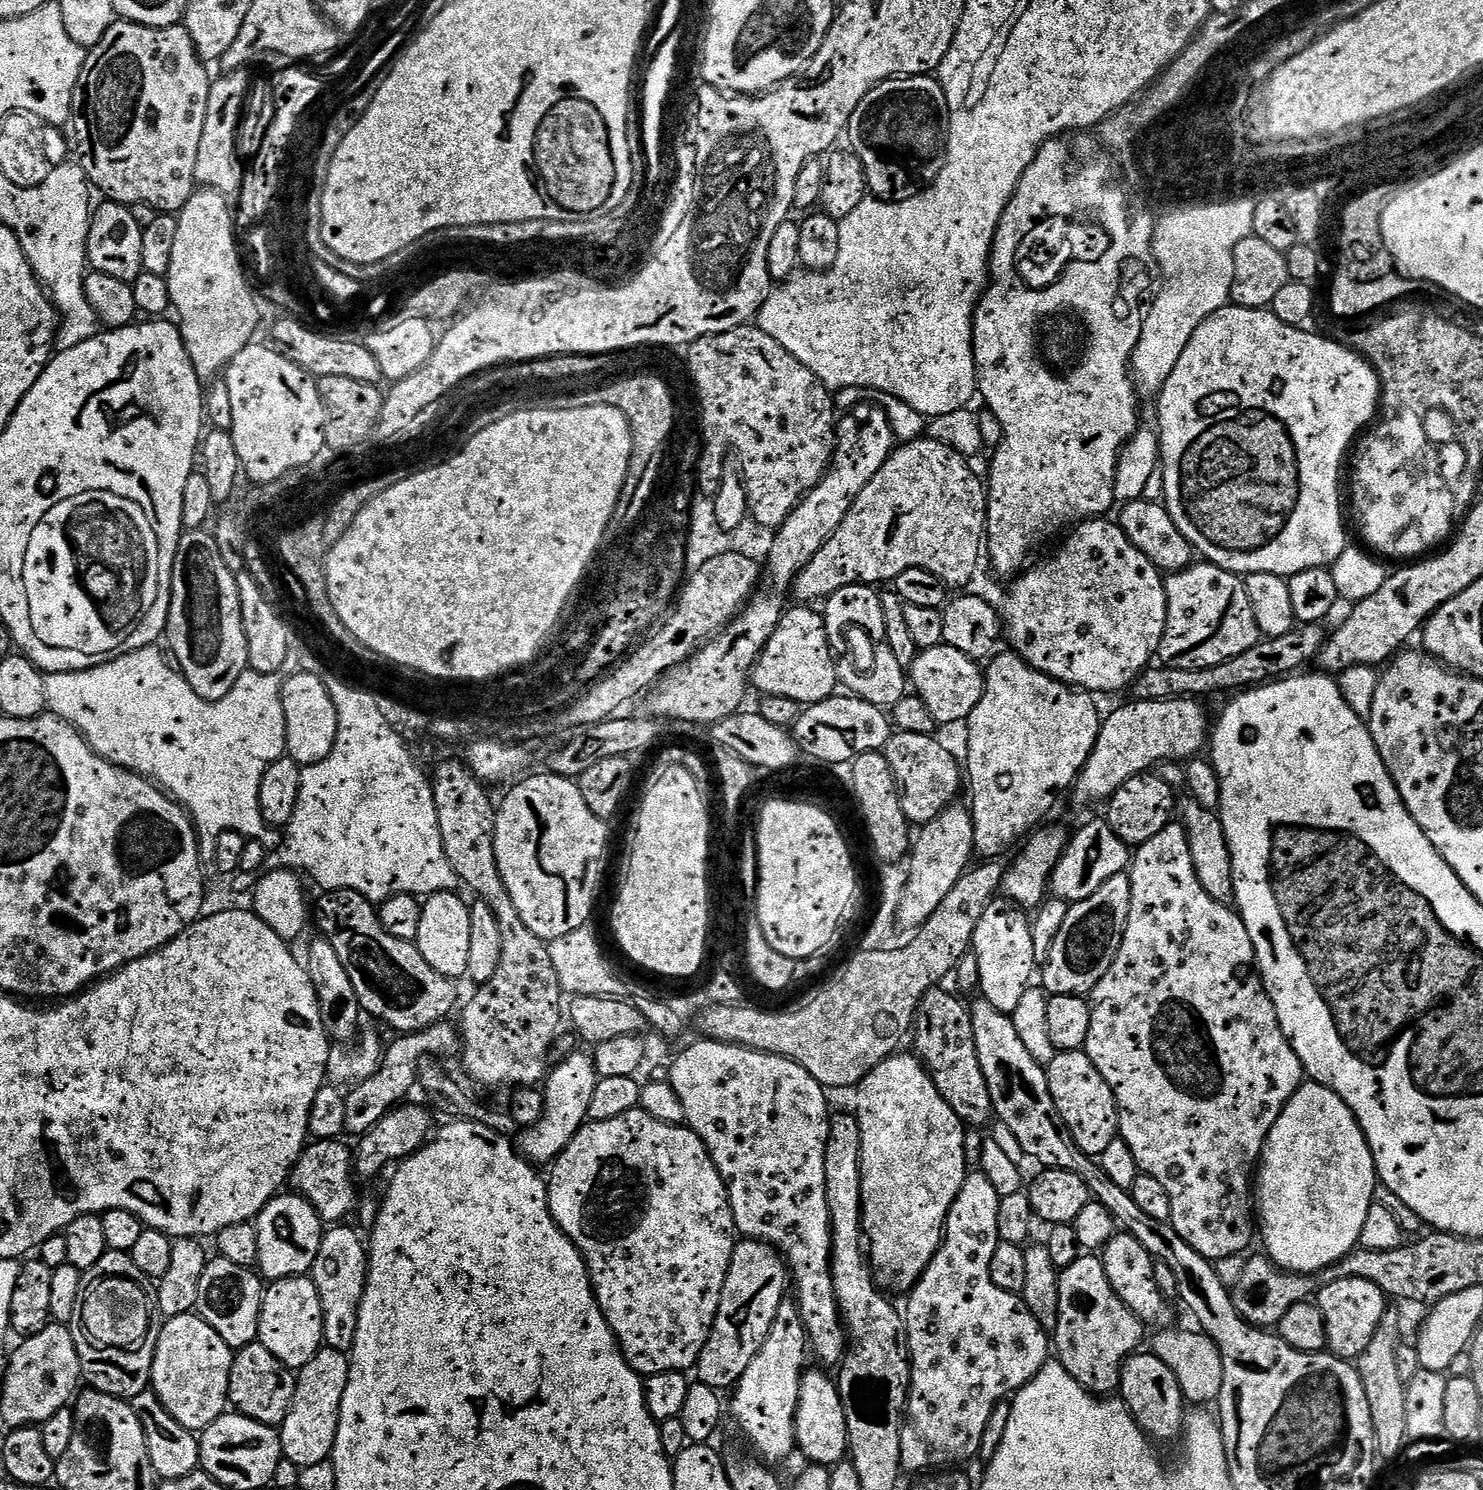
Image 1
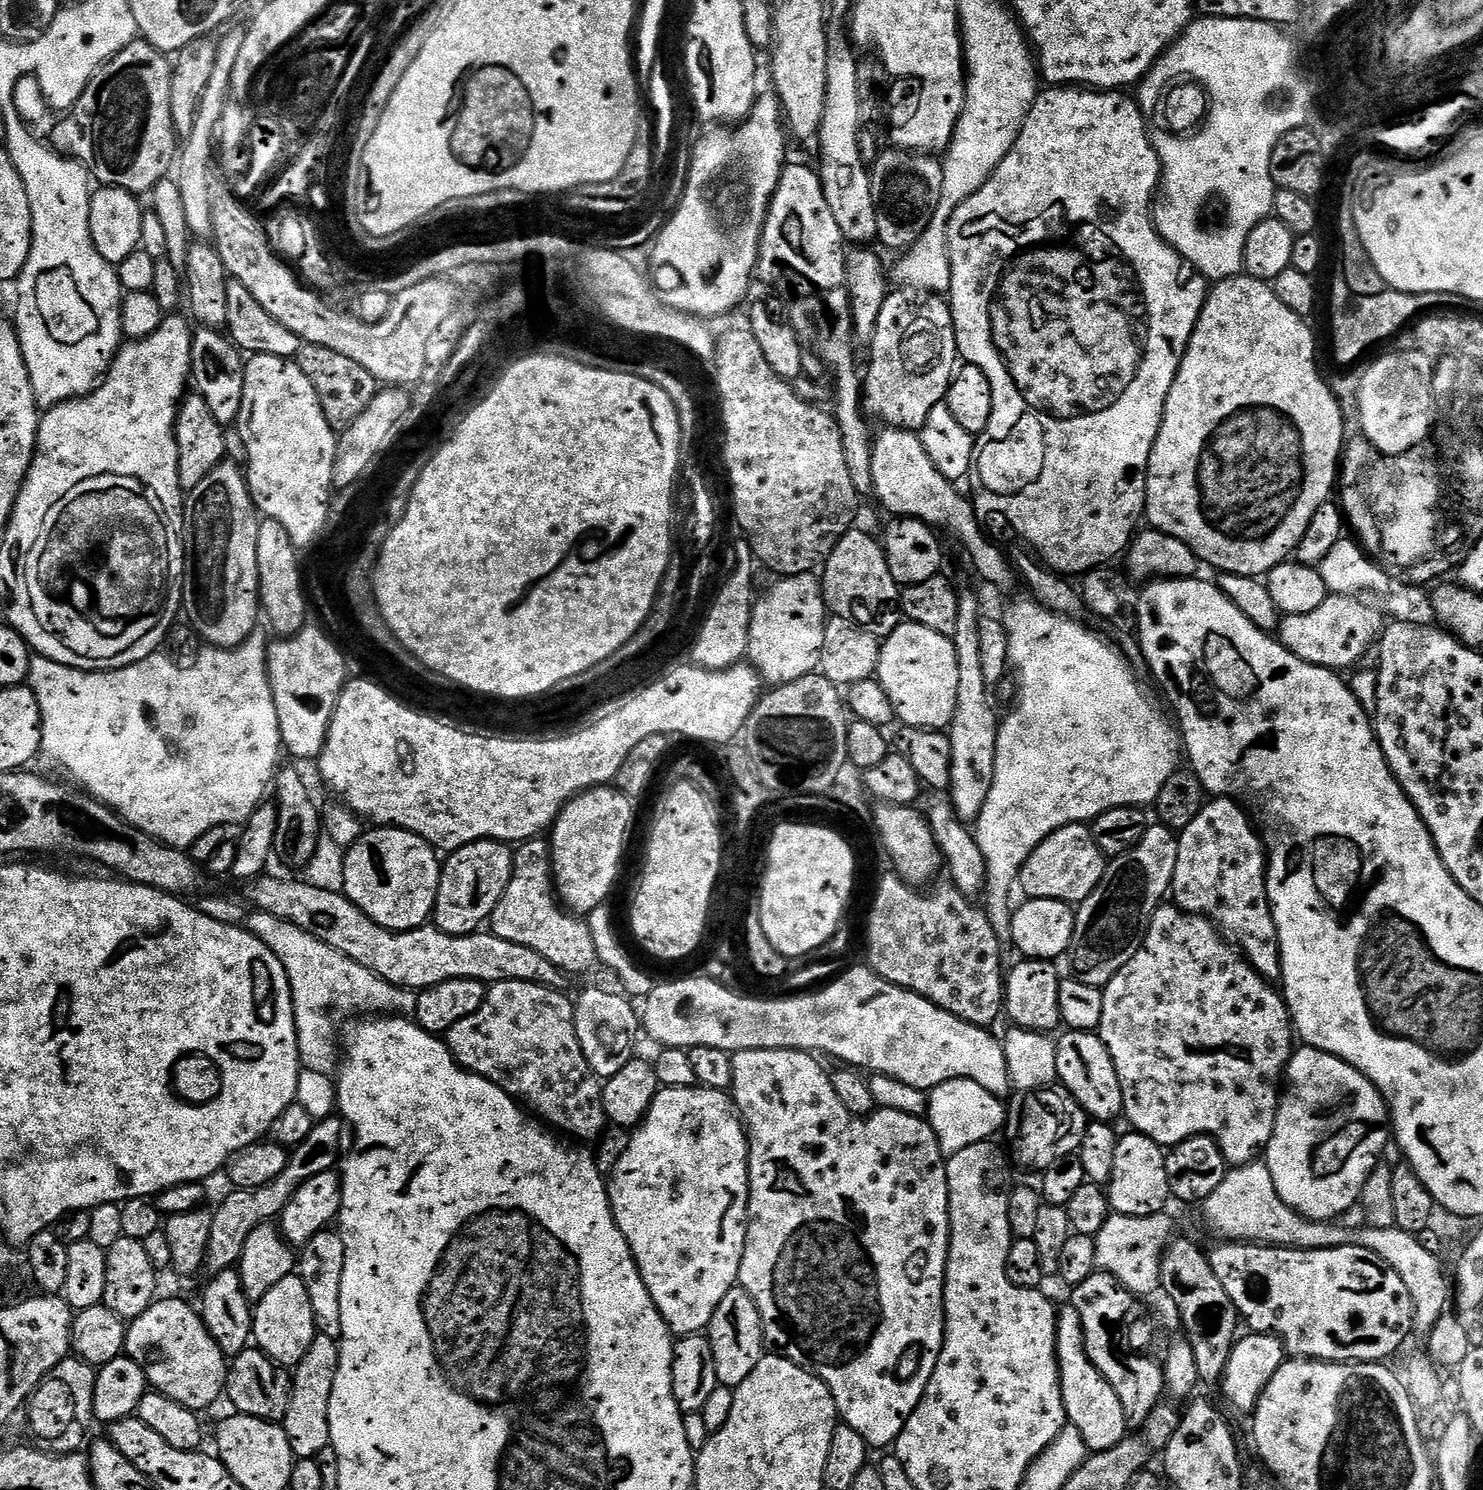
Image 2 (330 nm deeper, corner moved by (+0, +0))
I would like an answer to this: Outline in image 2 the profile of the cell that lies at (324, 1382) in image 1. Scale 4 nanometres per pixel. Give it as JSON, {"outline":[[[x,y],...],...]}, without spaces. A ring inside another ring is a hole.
{"outline":[[[319,1334],[314,1338],[306,1358],[291,1373],[292,1397],[286,1410],[282,1427],[290,1438],[290,1450],[298,1460],[311,1460],[331,1445],[330,1394],[334,1390],[334,1378],[340,1365],[340,1345],[337,1340]]]}

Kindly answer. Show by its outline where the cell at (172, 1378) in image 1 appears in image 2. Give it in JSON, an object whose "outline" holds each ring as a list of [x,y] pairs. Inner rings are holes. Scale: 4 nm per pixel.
{"outline":[[[157,1299],[127,1329],[125,1353],[142,1366],[155,1391],[197,1414],[225,1395],[229,1361],[209,1334],[203,1315],[186,1301]]]}

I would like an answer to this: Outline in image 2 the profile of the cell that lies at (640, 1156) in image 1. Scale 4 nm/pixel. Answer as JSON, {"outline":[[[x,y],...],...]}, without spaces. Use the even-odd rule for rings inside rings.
{"outline":[[[661,1088],[654,1098],[644,1121],[631,1133],[624,1153],[616,1160],[612,1168],[612,1176],[607,1177],[608,1197],[614,1218],[628,1240],[634,1262],[640,1271],[642,1282],[646,1282],[646,1290],[650,1290],[650,1298],[654,1298],[654,1306],[662,1314],[673,1337],[694,1336],[703,1333],[708,1323],[714,1318],[714,1310],[718,1310],[718,1302],[726,1298],[731,1288],[737,1287],[740,1279],[740,1263],[746,1246],[748,1233],[748,1134],[734,1107],[734,1101],[728,1092],[719,1092],[713,1088]]]}

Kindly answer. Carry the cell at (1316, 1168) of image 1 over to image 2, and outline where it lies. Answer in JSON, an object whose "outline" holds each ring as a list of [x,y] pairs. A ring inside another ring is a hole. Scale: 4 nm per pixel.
{"outline":[[[1307,1046],[1297,1047],[1288,1060],[1286,1083],[1282,1088],[1280,1105],[1276,1108],[1274,1134],[1270,1138],[1266,1149],[1266,1163],[1270,1170],[1270,1178],[1274,1178],[1274,1190],[1278,1190],[1278,1198],[1282,1198],[1282,1202],[1286,1207],[1293,1208],[1296,1213],[1309,1222],[1332,1222],[1343,1217],[1340,1216],[1343,1212],[1348,1212],[1352,1207],[1354,1209],[1357,1207],[1362,1190],[1366,1186],[1366,1178],[1370,1178],[1370,1174],[1376,1169],[1377,1164],[1381,1163],[1383,1156],[1380,1155],[1383,1154],[1384,1147],[1387,1144],[1390,1144],[1388,1104],[1385,1102],[1382,1093],[1374,1086],[1374,1082],[1370,1082],[1370,1078],[1366,1078],[1366,1074],[1362,1074],[1357,1068],[1350,1066],[1334,1054],[1326,1054],[1322,1050]]]}

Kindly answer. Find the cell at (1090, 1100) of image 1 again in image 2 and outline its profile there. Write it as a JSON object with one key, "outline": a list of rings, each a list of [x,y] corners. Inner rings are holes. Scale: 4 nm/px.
{"outline":[[[1096,1032],[1063,1033],[1064,1037],[1056,1040],[1056,1080],[1082,1108],[1086,1116],[1096,1122],[1112,1122],[1124,1111],[1122,1086],[1118,1082],[1118,1070],[1110,1058],[1110,1050]]]}

